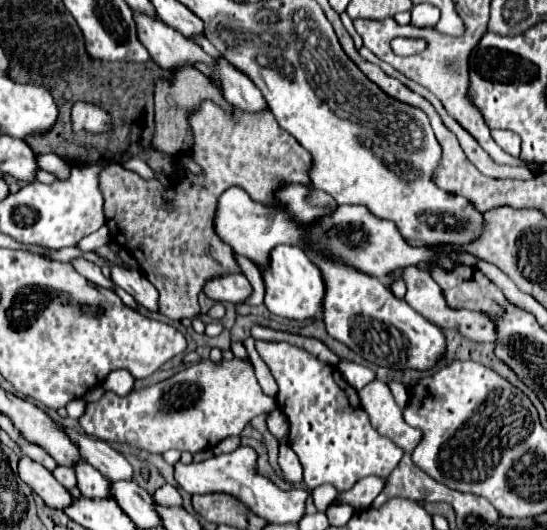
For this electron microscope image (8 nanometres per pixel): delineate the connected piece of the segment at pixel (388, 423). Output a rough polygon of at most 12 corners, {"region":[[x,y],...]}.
{"region":[[385,382],[361,388],[359,400],[379,434],[405,452],[421,430],[405,424]]}

